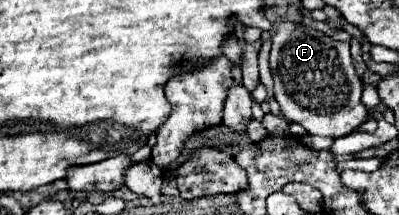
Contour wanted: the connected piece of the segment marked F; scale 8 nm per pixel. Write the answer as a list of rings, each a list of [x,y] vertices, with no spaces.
[[[279,22],[273,24],[271,30],[271,74],[275,80],[275,100],[279,102],[283,114],[291,120],[301,124],[309,134],[315,136],[329,136],[329,138],[341,138],[357,130],[363,122],[369,120],[369,108],[361,102],[363,92],[363,80],[357,76],[353,64],[351,64],[351,52],[349,42],[339,42],[329,38],[327,34],[313,30],[303,24],[293,22]]]

